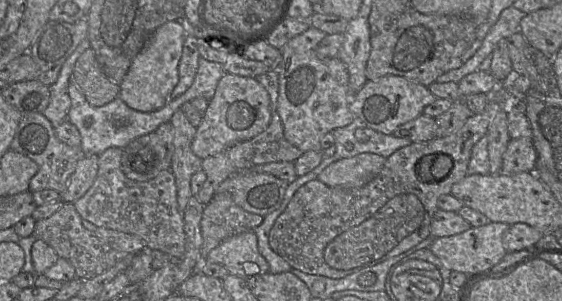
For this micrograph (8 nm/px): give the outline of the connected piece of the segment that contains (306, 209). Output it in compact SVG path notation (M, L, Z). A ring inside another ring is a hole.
M500 85L494 93L490 95L490 101L484 111L480 114L471 115L465 124L455 133L446 136L446 137L436 137L433 140L427 142L412 142L410 145L407 145L397 151L395 151L392 155L386 158L385 164L382 170L376 175L372 180L370 180L367 184L360 188L343 188L343 187L331 187L323 182L321 182L318 178L308 181L303 184L301 187L297 189L292 199L286 206L285 210L278 216L273 227L269 233L269 243L274 252L280 255L284 260L286 260L292 267L298 269L304 273L312 274L312 275L321 275L326 276L332 279L340 279L344 278L362 268L374 266L379 264L389 258L400 255L410 248L414 247L422 240L427 238L430 235L430 224L433 217L433 214L438 209L437 200L440 196L445 194L450 194L453 185L461 181L467 175L468 164L471 157L471 152L474 145L487 134L488 127L490 123L493 121L498 111L502 108L505 108L506 111L508 109L508 105L511 103L511 94L508 93L507 89L505 89L504 85ZM432 154L444 154L446 156L440 156L441 158L446 159L447 164L445 166L444 179L440 181L434 181L431 183L422 182L419 179L418 174L418 164L421 159L427 155Z

